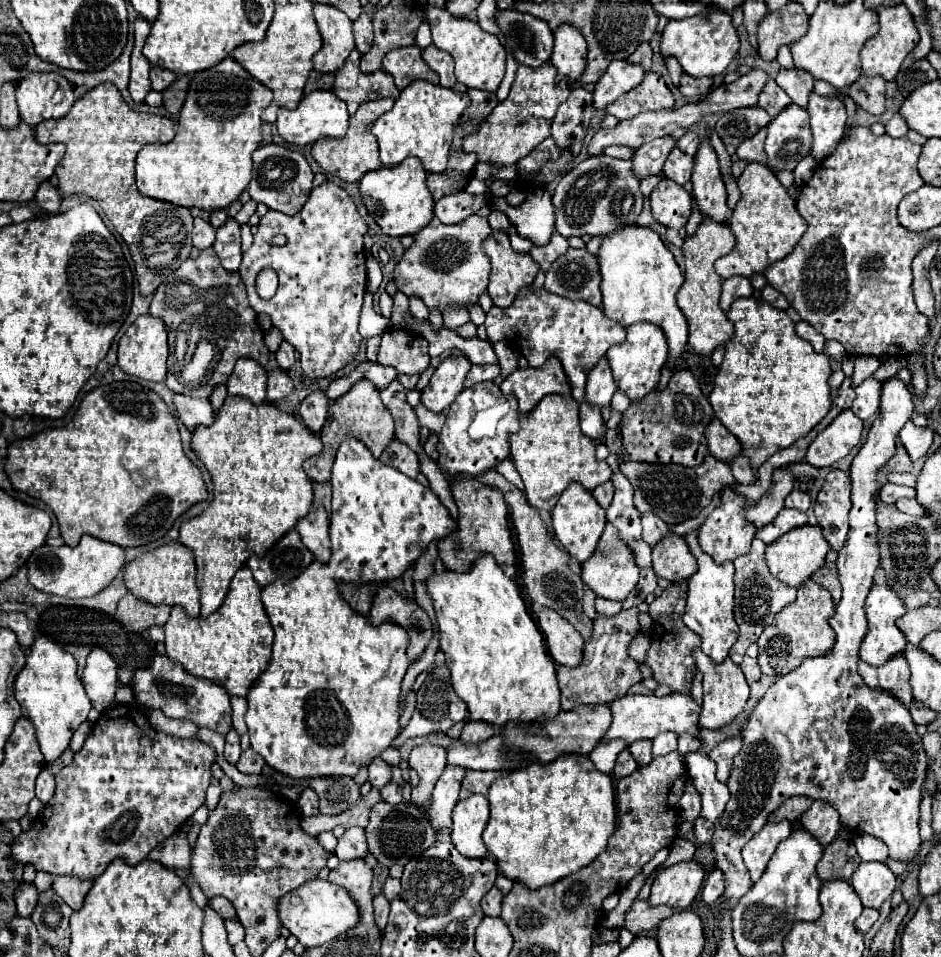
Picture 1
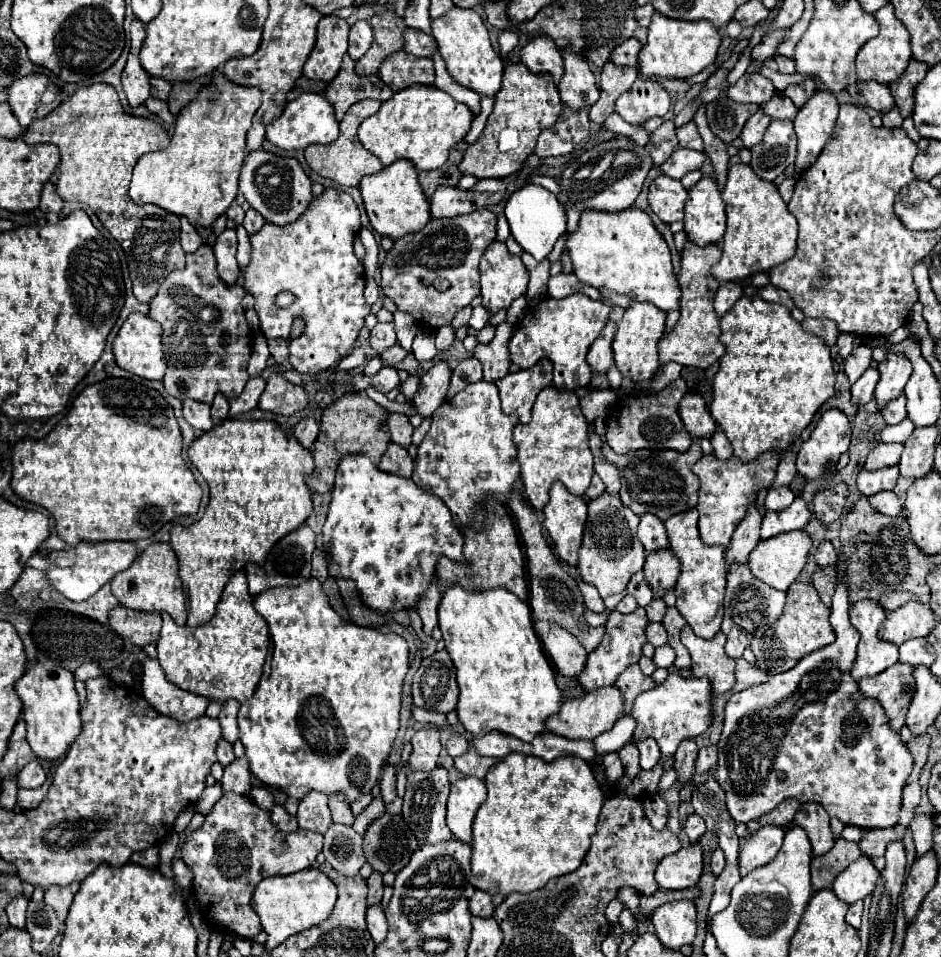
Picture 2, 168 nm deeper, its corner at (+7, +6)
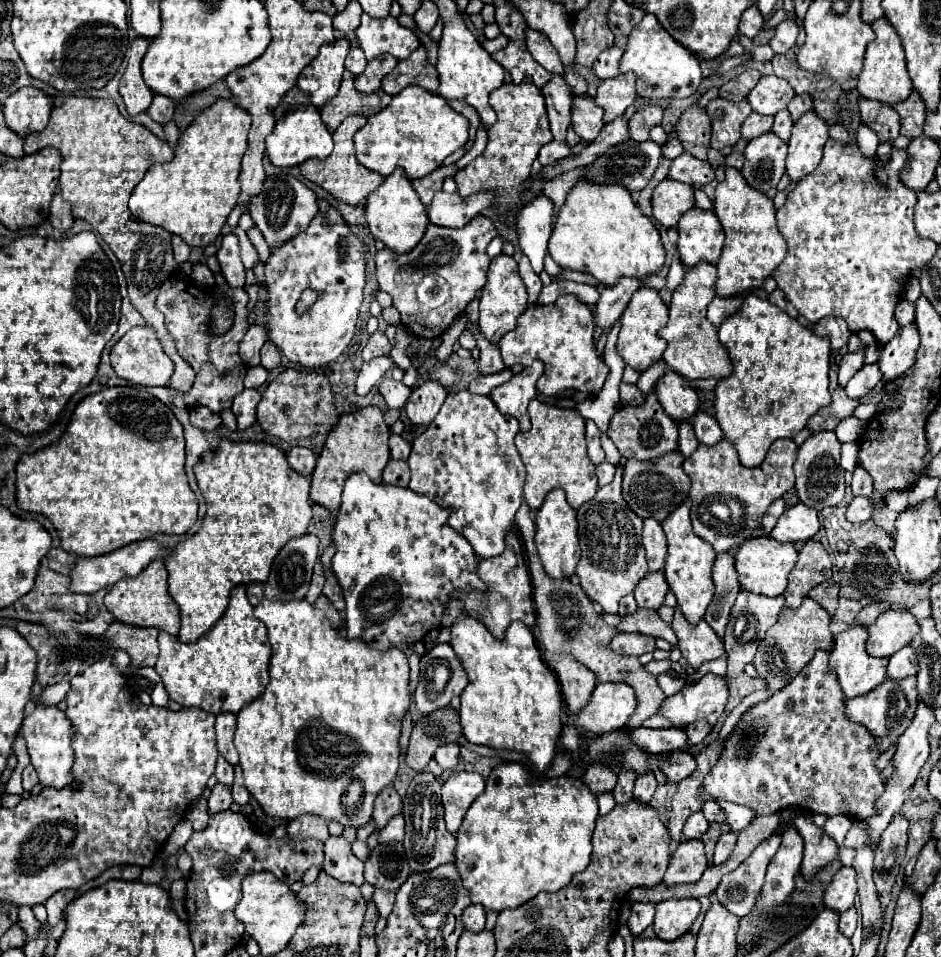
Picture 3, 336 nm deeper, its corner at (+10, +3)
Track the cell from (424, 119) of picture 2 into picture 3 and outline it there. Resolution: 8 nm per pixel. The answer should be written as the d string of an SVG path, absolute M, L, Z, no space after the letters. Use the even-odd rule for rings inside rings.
M410 86L392 96L392 102L378 114L370 116L368 122L356 132L356 158L360 164L382 176L392 174L392 170L400 166L406 176L414 180L430 174L444 162L446 156L462 148L468 142L468 130L468 118L452 110L442 96Z

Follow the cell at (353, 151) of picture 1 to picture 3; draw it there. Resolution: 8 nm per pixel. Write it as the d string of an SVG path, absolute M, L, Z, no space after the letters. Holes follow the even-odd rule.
M356 114L356 116L348 116L334 132L334 152L328 156L328 158L310 158L308 162L302 162L300 164L300 172L304 174L304 178L308 178L310 182L316 182L318 186L322 186L326 192L330 192L334 198L340 198L344 200L346 204L360 204L364 206L366 204L366 198L372 190L376 190L384 176L364 168L358 160L356 160L356 154L354 154L354 134L356 130L360 130L364 124L366 124L366 116L362 114Z

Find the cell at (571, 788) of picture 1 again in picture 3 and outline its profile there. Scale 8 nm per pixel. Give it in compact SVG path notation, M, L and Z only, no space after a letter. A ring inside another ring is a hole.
M504 762L504 764L498 764L488 780L486 780L486 790L484 794L468 808L466 812L466 818L464 818L464 826L460 828L460 834L456 834L456 866L460 870L460 876L464 880L464 888L470 890L470 900L474 904L482 904L486 910L506 910L506 908L516 908L520 904L524 904L524 900L530 900L534 898L538 892L556 892L560 888L564 888L574 874L578 872L584 872L590 864L590 854L592 854L592 832L594 832L594 822L598 818L598 800L596 796L590 792L590 788L578 780L578 778L572 778L572 776L558 776L558 778L536 778L528 772L528 768L524 768L522 764L516 764L516 762Z

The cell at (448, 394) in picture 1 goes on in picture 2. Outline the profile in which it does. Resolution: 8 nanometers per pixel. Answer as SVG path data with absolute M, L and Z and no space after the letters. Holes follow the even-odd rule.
M443 361L435 363L435 367L421 377L419 391L413 397L413 405L421 417L431 417L431 413L443 403L449 389L449 379L451 371Z

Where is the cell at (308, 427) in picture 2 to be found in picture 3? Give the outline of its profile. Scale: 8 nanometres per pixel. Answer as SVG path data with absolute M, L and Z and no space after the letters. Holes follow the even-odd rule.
M294 446L290 452L288 452L288 462L294 470L298 470L300 474L304 476L310 476L314 466L316 466L316 456L310 448L306 446Z

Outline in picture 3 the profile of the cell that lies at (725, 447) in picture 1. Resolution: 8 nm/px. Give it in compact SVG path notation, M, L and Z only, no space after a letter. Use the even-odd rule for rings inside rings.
M666 372L658 384L656 384L656 394L662 402L664 412L674 420L692 420L696 412L700 410L700 400L696 390L688 384L686 378L678 376L676 372Z

